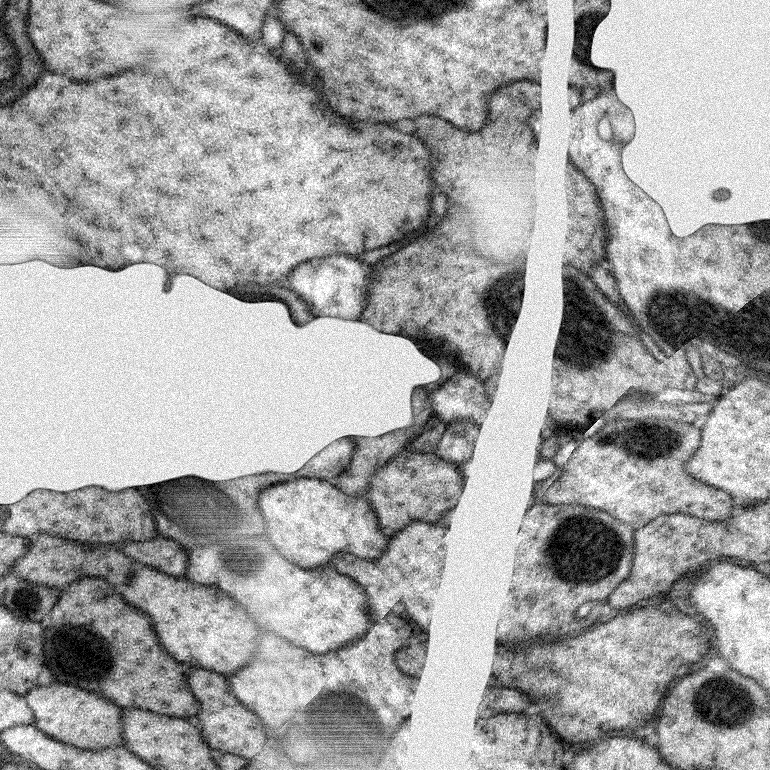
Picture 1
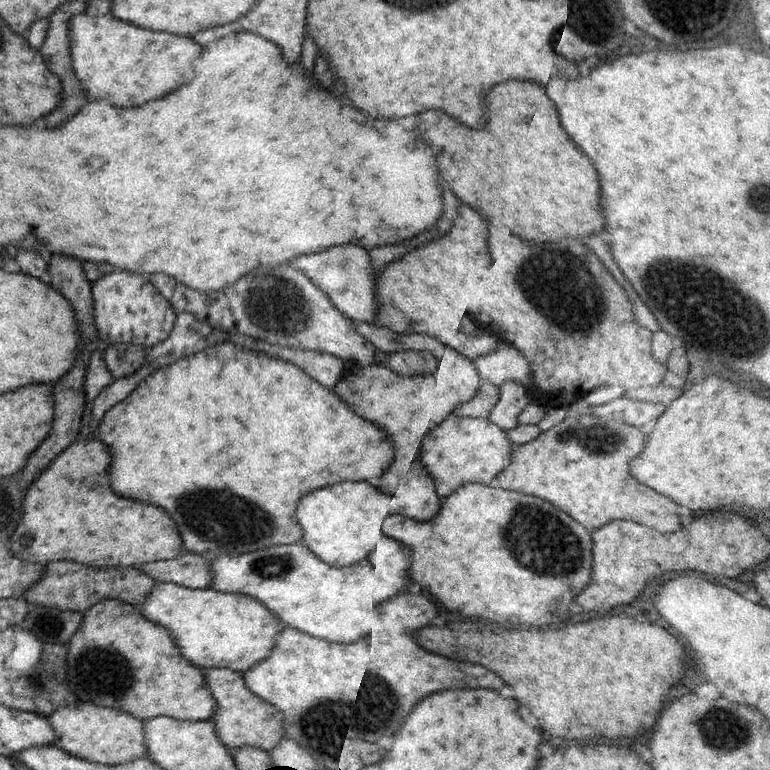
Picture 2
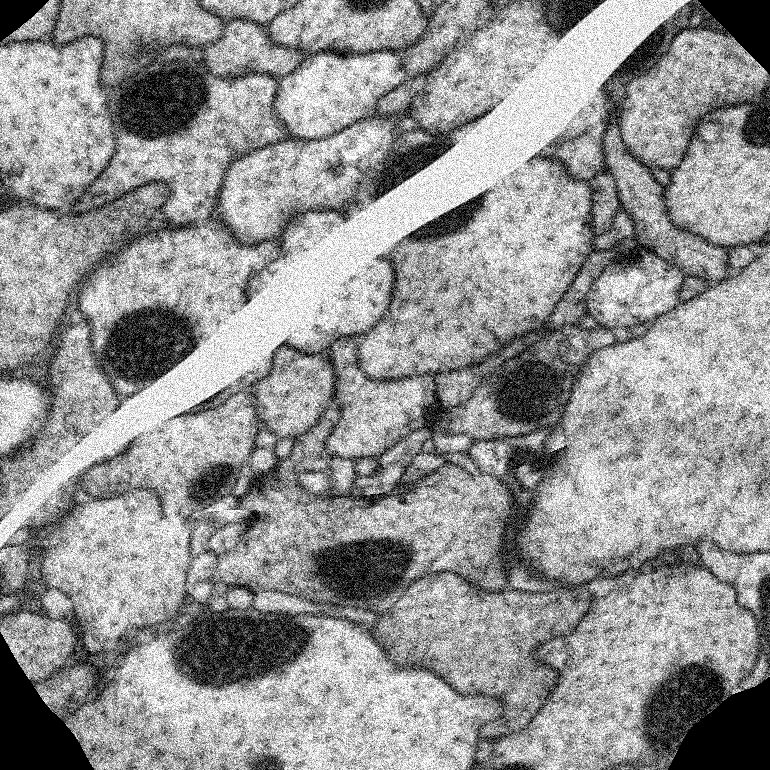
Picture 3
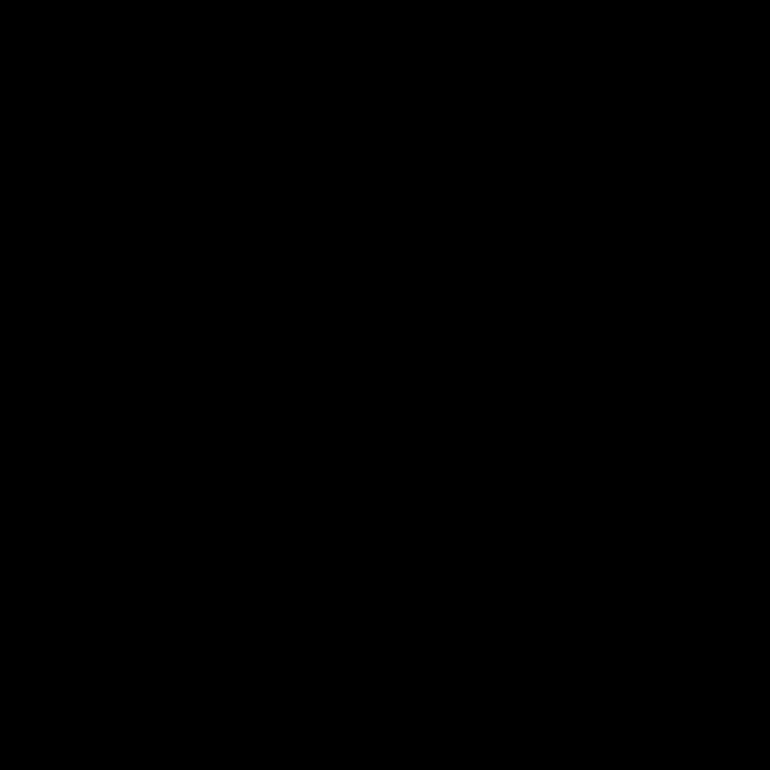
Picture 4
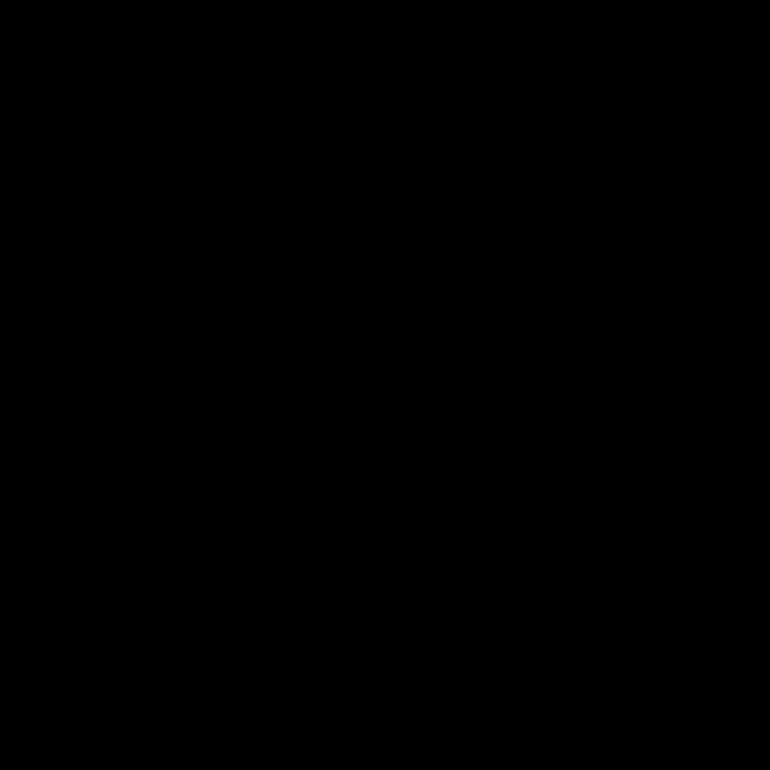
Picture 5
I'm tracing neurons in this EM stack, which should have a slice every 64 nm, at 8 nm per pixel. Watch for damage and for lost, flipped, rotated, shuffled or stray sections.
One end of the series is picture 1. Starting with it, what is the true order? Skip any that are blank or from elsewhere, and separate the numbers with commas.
1, 2, 3

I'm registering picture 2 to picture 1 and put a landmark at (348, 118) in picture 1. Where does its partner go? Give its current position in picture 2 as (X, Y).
(369, 116)

